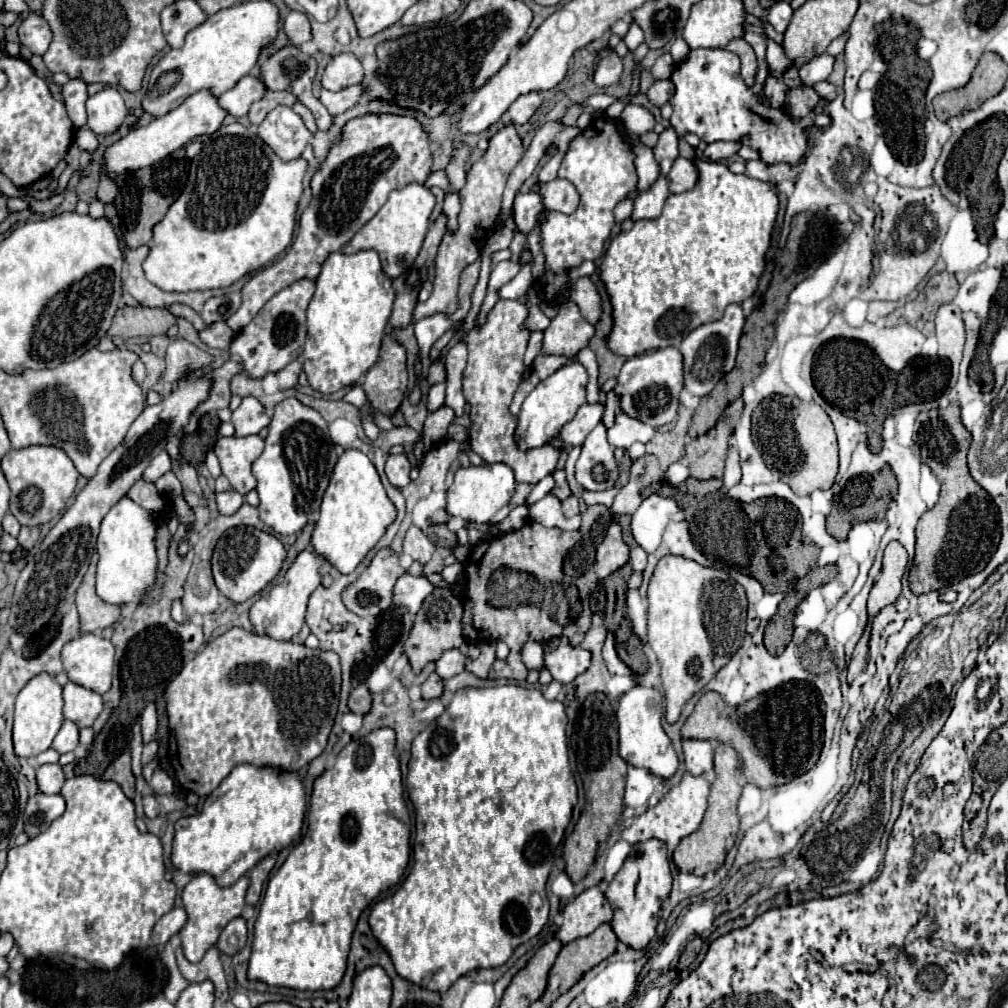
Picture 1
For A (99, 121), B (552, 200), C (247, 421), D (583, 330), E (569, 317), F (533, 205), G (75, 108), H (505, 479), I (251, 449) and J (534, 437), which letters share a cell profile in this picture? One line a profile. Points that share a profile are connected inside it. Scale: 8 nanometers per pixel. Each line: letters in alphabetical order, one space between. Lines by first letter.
A
B
C
D E
F
G
H
I
J

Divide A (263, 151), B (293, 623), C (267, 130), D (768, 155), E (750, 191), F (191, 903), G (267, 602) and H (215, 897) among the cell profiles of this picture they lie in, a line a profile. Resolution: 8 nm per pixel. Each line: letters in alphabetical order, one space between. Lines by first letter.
A
B G
C
D
E
F H

